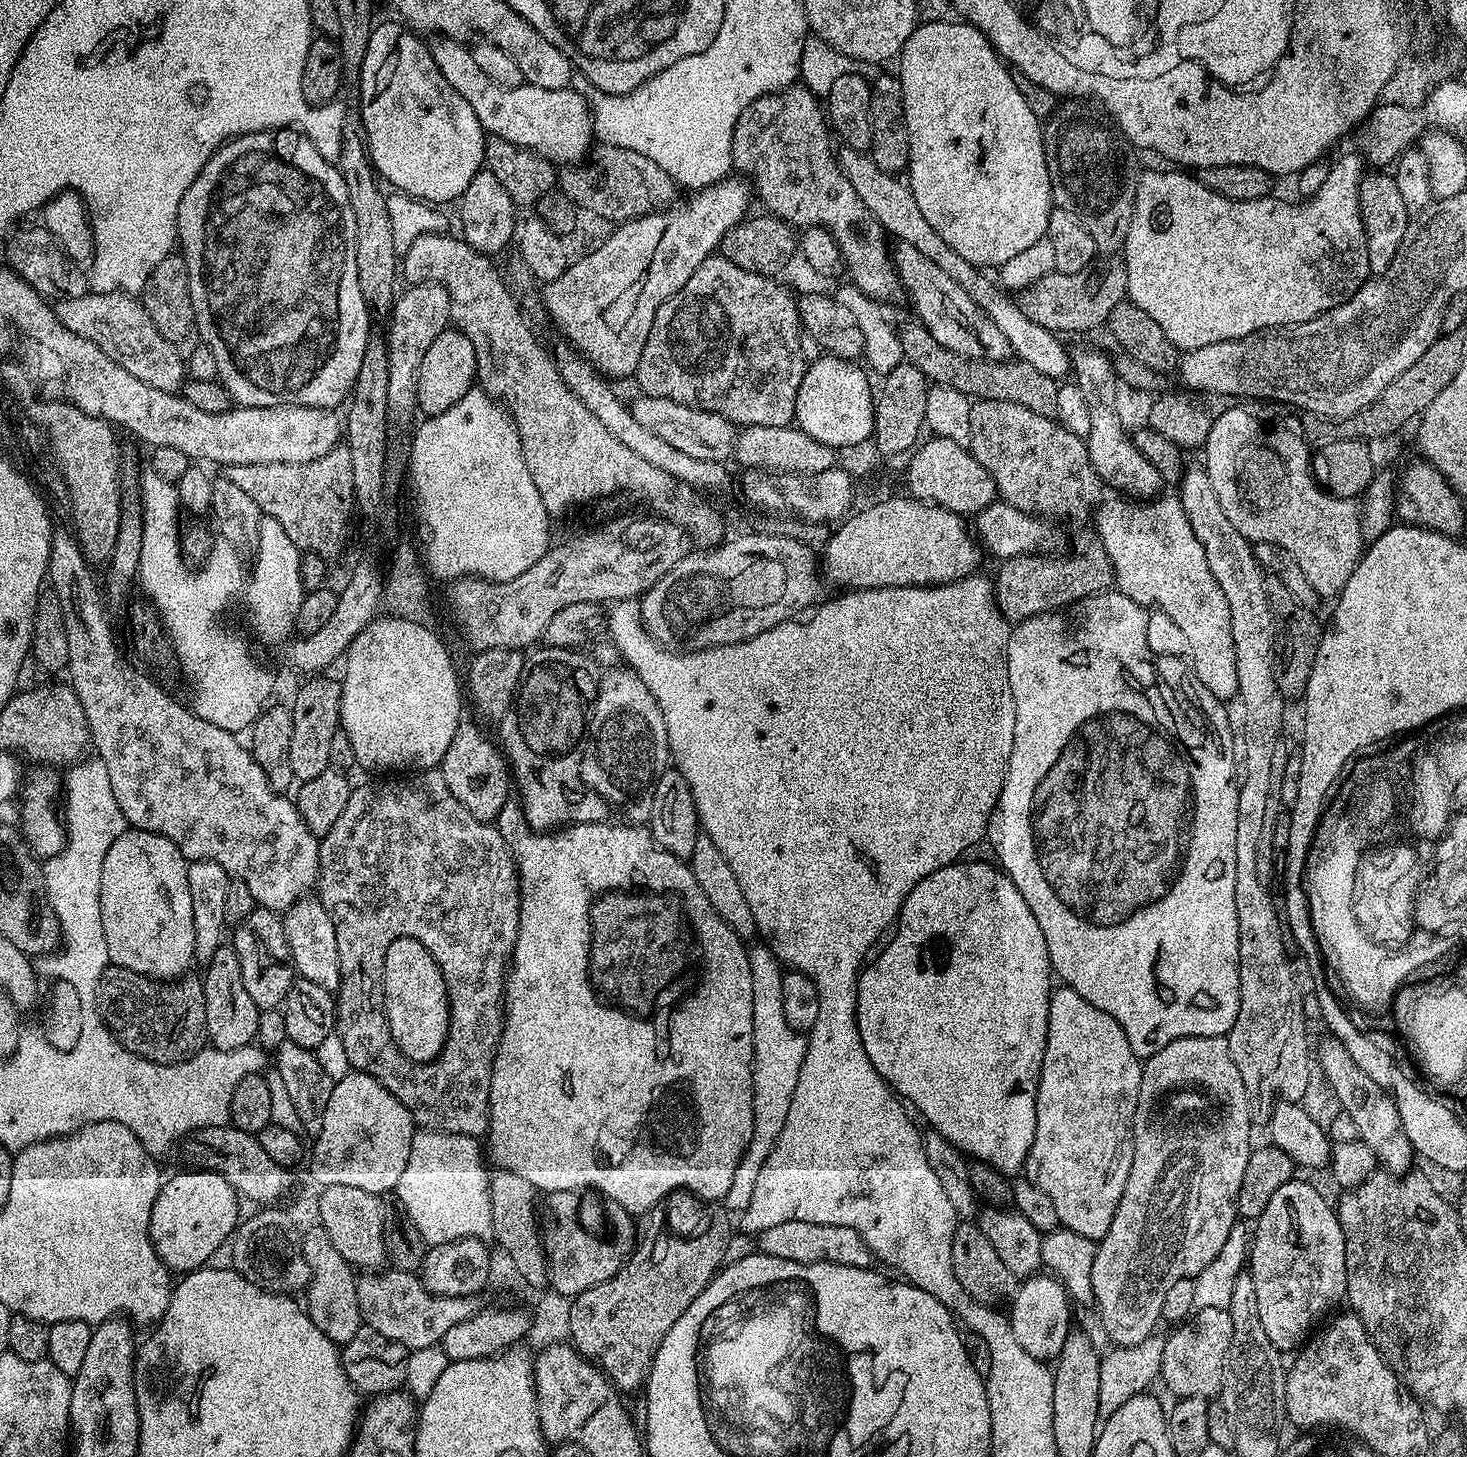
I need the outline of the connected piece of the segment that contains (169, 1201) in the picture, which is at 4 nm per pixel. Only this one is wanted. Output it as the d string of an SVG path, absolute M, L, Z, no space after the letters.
M188 1170L192 1172L176 1172L165 1179L158 1190L158 1198L154 1198L154 1210L150 1210L150 1238L158 1258L176 1274L187 1274L203 1268L220 1247L231 1241L241 1219L241 1197L237 1196L234 1186L222 1178L222 1174L207 1170Z

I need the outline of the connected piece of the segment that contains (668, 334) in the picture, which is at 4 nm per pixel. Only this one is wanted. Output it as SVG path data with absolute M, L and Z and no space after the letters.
M713 254L690 274L690 282L658 310L634 373L639 391L654 398L670 398L691 408L717 412L737 426L789 426L796 419L796 399L806 367L800 345L802 327L797 301L783 283L759 272L742 270L724 256Z

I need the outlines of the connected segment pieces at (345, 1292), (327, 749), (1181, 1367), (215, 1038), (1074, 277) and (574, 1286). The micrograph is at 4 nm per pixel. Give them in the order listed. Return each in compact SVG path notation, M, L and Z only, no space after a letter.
M313 1224L301 1235L303 1257L311 1268L311 1278L306 1289L308 1304L306 1311L311 1321L322 1330L326 1338L330 1338L338 1346L343 1346L362 1327L356 1290L355 1269L346 1262L342 1254L335 1249L334 1242L324 1227Z
M312 674L296 692L296 701L290 707L294 718L294 731L290 737L290 770L297 781L303 782L322 774L330 768L332 743L338 740L340 728L340 699L342 690L339 679L331 680L328 674Z
M1198 1309L1183 1322L1173 1327L1164 1341L1164 1353L1160 1376L1164 1384L1173 1392L1173 1397L1217 1395L1224 1381L1224 1370L1228 1362L1230 1342L1234 1338L1234 1322L1224 1309Z
M225 942L206 962L208 968L204 972L204 996L202 1007L206 1014L207 1043L218 1050L238 1050L238 1046L246 1046L257 1038L262 1012L256 1007L250 994L246 994L246 986L242 982L242 970L238 966L238 954L231 943Z
M1097 258L1074 274L1053 271L1038 278L1023 290L1018 303L1026 317L1042 327L1049 327L1050 320L1080 320L1082 327L1096 328L1107 321L1114 306L1125 303L1127 295L1128 279L1123 259Z
M558 1191L549 1193L546 1197L546 1218L542 1222L542 1239L544 1242L544 1252L547 1254L549 1285L551 1289L556 1290L564 1296L574 1298L580 1293L584 1293L588 1289L593 1289L602 1282L609 1281L614 1274L620 1272L628 1258L626 1250L630 1249L636 1240L636 1224L635 1217L631 1216L628 1211L624 1211L622 1206L614 1203L607 1205L608 1218L612 1222L621 1222L620 1224L620 1240L622 1246L616 1242L608 1242L594 1233L590 1232L579 1220L580 1212L579 1197L572 1191Z

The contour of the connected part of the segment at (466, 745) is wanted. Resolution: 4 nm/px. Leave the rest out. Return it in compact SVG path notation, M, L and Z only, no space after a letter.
M462 722L458 730L454 730L454 738L438 765L446 778L446 786L450 786L450 794L454 794L454 798L474 814L474 818L485 822L495 821L495 816L508 800L508 784L510 788L510 766L501 749L493 744L484 737L478 725Z

